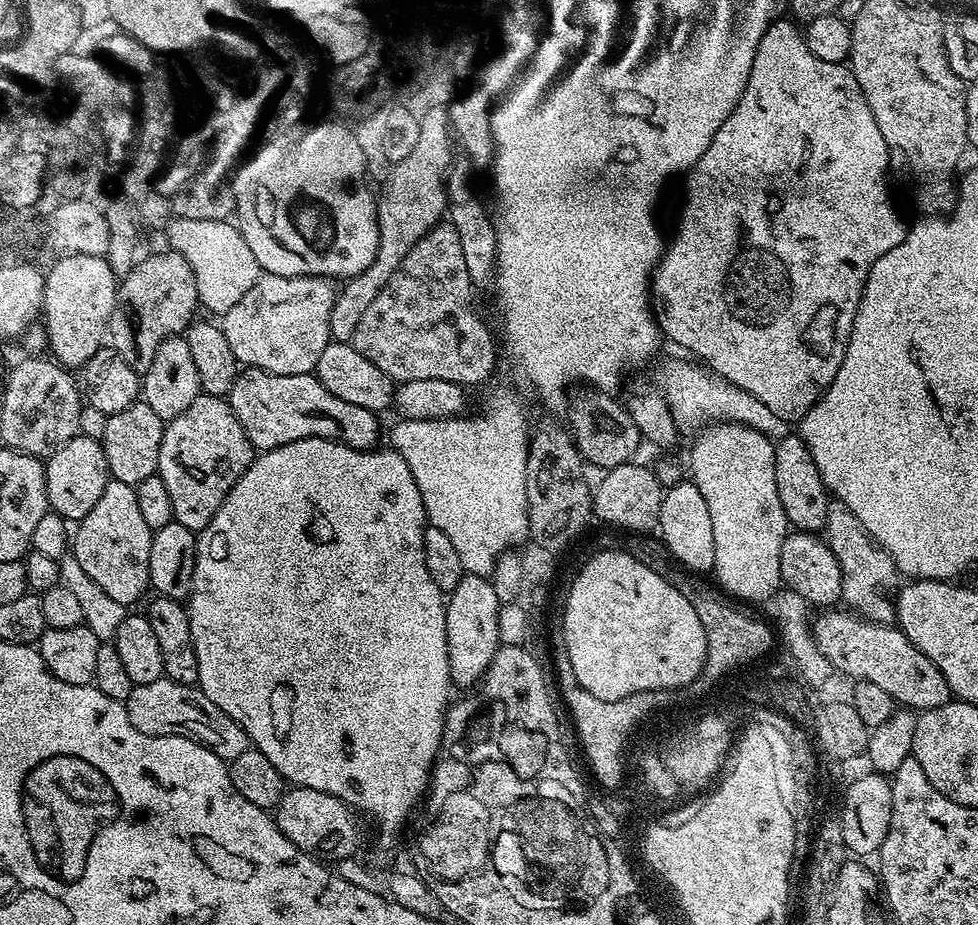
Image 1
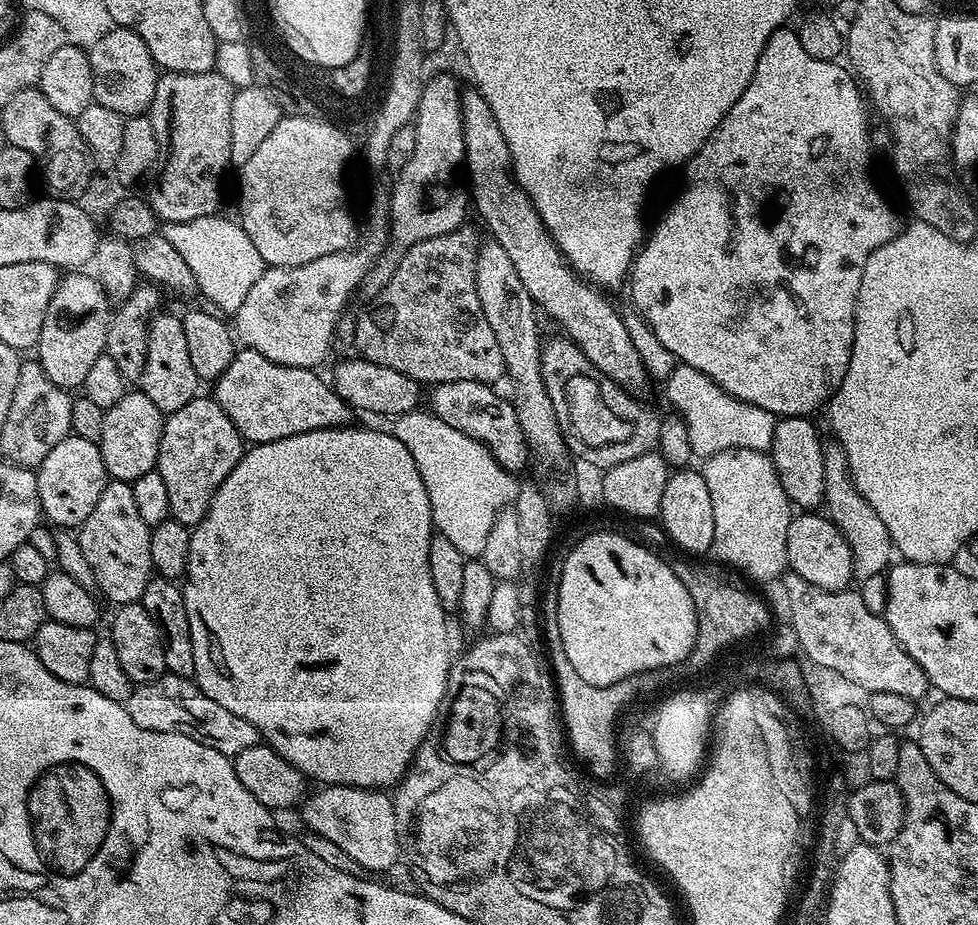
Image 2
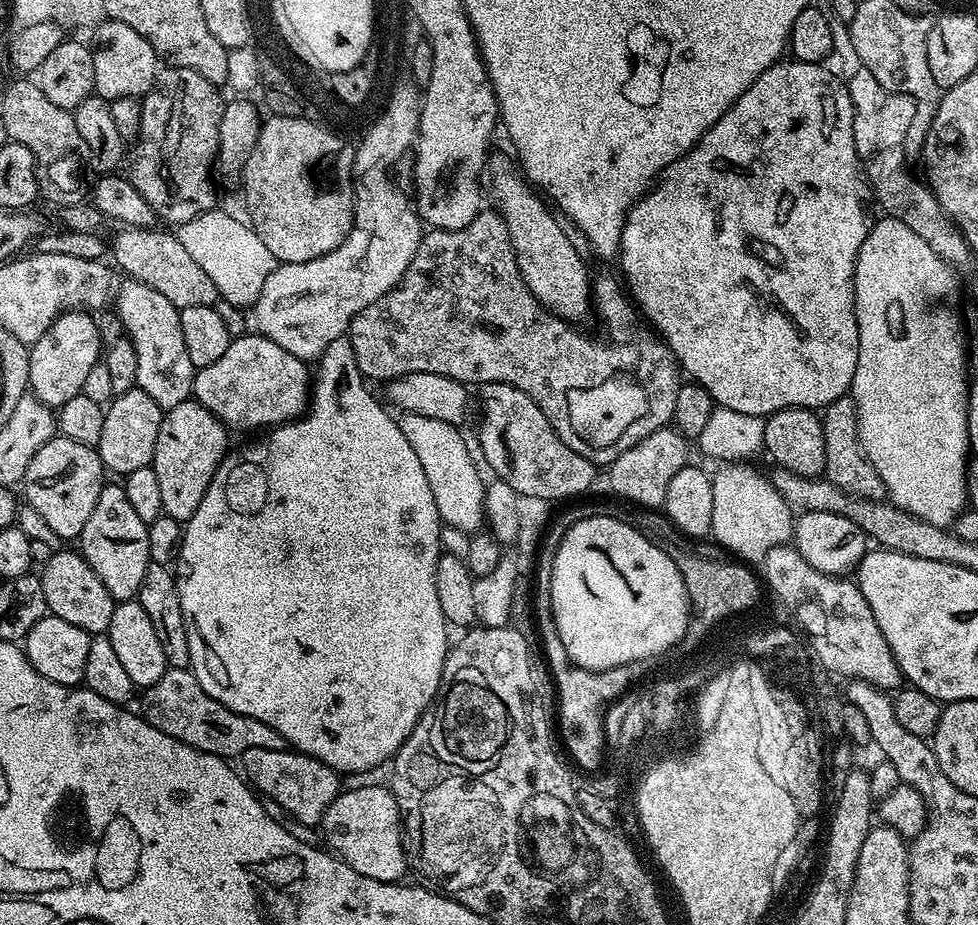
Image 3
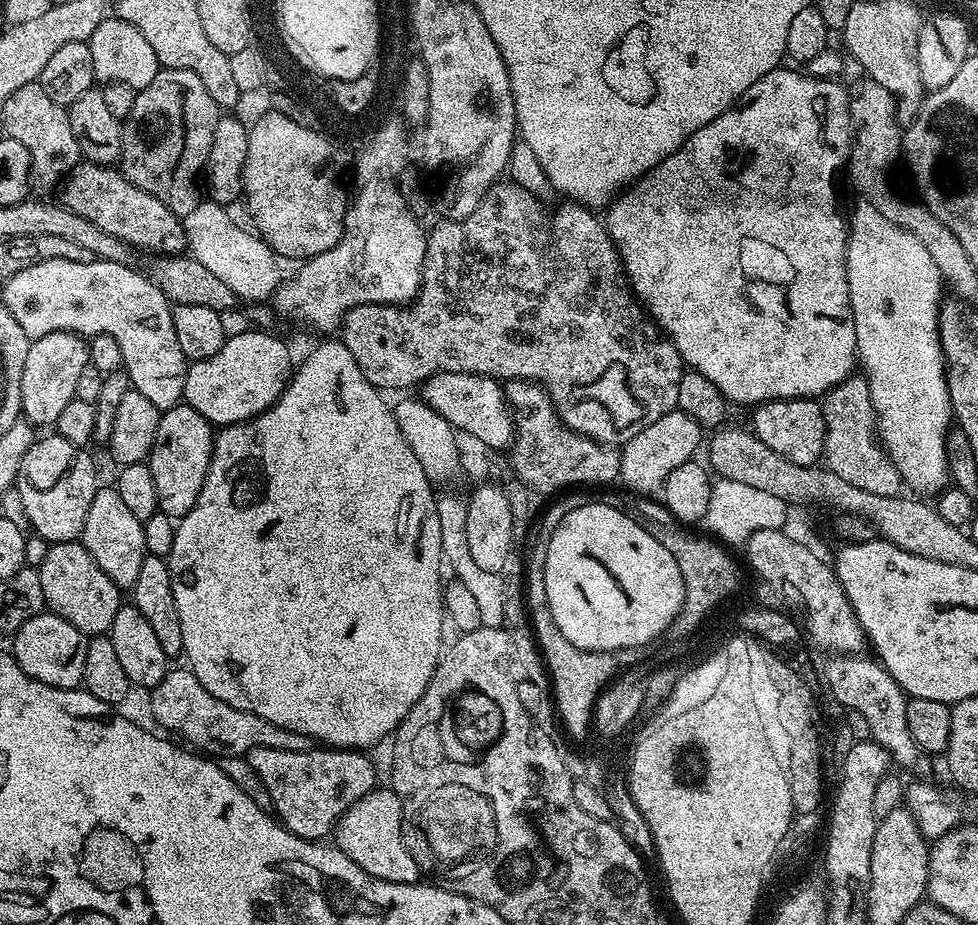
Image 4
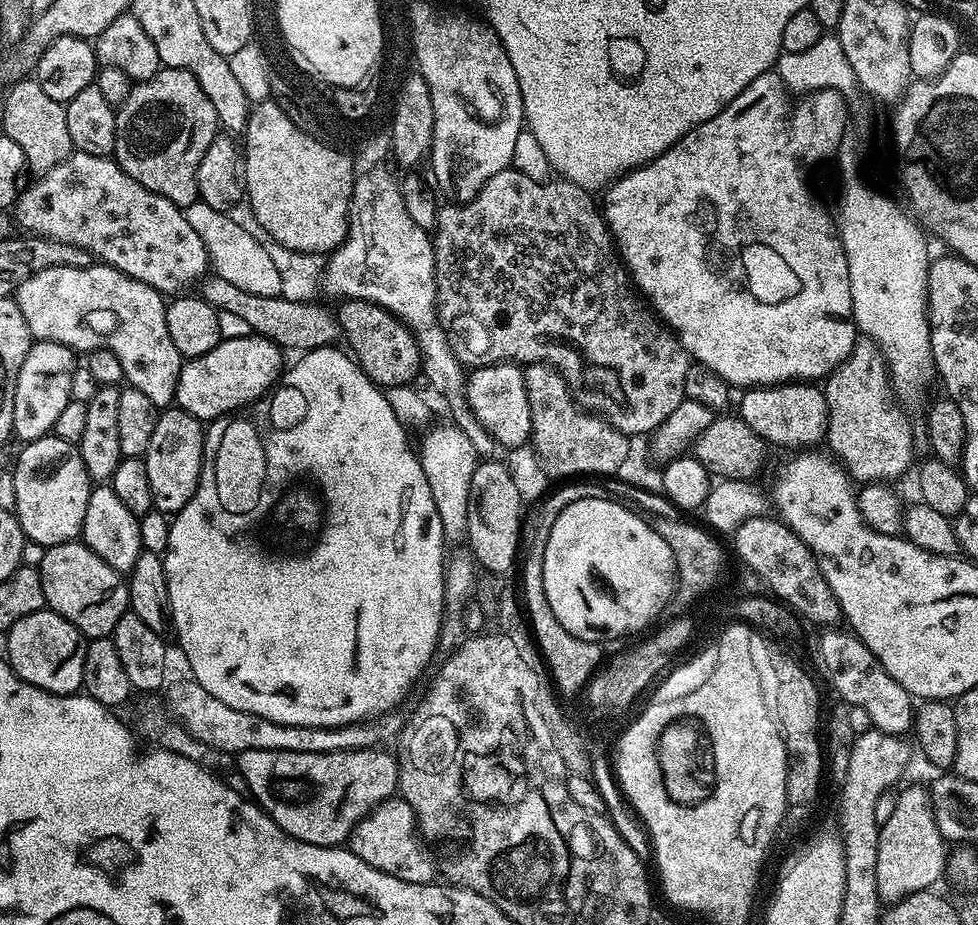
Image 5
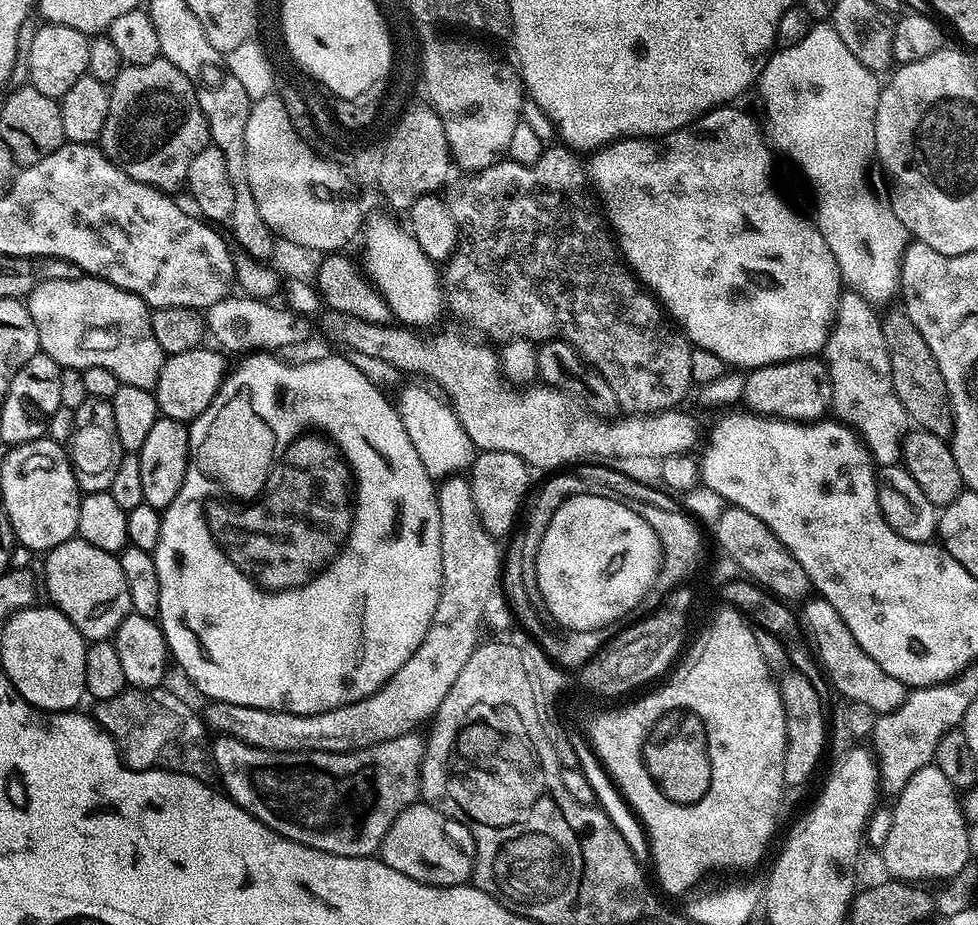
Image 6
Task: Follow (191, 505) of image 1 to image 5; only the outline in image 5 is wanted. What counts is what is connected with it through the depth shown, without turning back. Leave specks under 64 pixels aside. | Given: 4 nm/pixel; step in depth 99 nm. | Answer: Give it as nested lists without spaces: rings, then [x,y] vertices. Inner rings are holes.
[[[169,406],[157,415],[154,434],[150,438],[150,446],[142,457],[146,466],[146,474],[150,478],[150,494],[152,495],[152,506],[155,511],[165,514],[175,514],[194,498],[194,490],[200,481],[200,468],[204,465],[204,434],[205,425],[198,418],[194,418],[181,408]]]

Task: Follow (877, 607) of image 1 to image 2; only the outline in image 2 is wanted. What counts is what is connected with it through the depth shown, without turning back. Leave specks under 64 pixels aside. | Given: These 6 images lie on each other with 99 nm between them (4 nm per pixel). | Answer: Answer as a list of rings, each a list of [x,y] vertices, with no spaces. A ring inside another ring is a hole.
[[[835,442],[824,444],[823,507],[826,509],[828,519],[836,525],[836,529],[843,534],[850,546],[853,573],[864,580],[870,579],[871,576],[883,577],[894,563],[892,539],[882,523],[882,518],[878,518],[870,502],[866,502],[858,486],[854,486],[852,475],[848,473],[846,454]]]

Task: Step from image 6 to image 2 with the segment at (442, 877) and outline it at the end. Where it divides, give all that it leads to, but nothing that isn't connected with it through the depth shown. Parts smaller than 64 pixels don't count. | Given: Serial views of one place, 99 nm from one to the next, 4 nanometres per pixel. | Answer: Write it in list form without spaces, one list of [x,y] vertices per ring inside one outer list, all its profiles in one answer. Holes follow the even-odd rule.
[[[330,784],[316,791],[320,792],[314,793],[313,796],[311,793],[299,809],[299,811],[301,810],[300,816],[304,819],[303,827],[307,831],[334,842],[334,846],[338,846],[343,852],[350,854],[350,858],[354,858],[354,862],[358,862],[361,869],[368,871],[369,868],[372,871],[369,873],[380,874],[376,872],[384,872],[387,868],[395,866],[396,856],[398,860],[402,849],[400,835],[396,829],[396,805],[393,797],[387,791],[374,788],[351,788],[345,784]]]

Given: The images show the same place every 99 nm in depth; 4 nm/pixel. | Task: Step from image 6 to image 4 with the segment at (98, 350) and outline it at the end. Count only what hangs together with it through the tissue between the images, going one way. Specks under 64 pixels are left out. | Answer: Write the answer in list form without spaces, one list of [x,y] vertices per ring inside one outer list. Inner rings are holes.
[[[43,260],[37,264],[26,266],[18,270],[2,286],[2,303],[10,314],[14,314],[14,322],[22,326],[29,341],[42,338],[51,332],[87,333],[87,328],[94,328],[101,333],[108,333],[118,342],[123,360],[123,371],[128,374],[129,385],[135,391],[146,394],[158,410],[165,412],[184,399],[186,374],[188,373],[189,359],[184,356],[178,344],[178,335],[175,333],[173,305],[165,298],[159,284],[153,282],[147,275],[144,276],[134,269],[128,268],[127,263],[119,264],[109,260]]]

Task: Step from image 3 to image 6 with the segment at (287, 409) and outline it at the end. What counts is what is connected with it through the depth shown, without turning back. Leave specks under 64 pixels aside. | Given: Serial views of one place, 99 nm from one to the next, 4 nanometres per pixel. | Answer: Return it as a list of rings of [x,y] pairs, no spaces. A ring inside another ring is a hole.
[[[201,346],[192,350],[169,355],[158,374],[158,382],[154,389],[161,416],[169,416],[175,420],[191,422],[199,418],[210,406],[210,402],[223,386],[226,373],[229,371],[225,353],[215,347]]]

